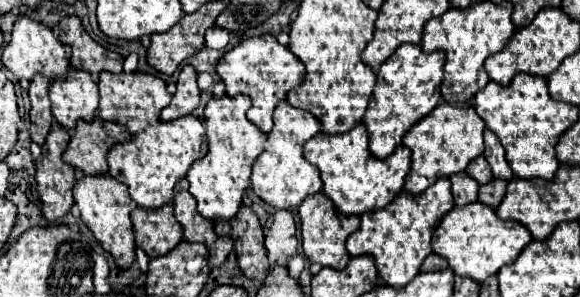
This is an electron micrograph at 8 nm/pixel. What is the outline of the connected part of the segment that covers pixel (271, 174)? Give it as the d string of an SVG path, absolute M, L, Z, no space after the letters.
M282 101L282 105L274 109L274 127L268 133L266 149L258 155L258 161L252 165L250 177L252 189L262 201L276 209L292 209L298 207L308 195L322 191L318 167L310 165L302 155L304 143L314 137L320 129L322 127L318 125L318 119L314 119L312 113L306 113L304 109L294 109L288 101Z

